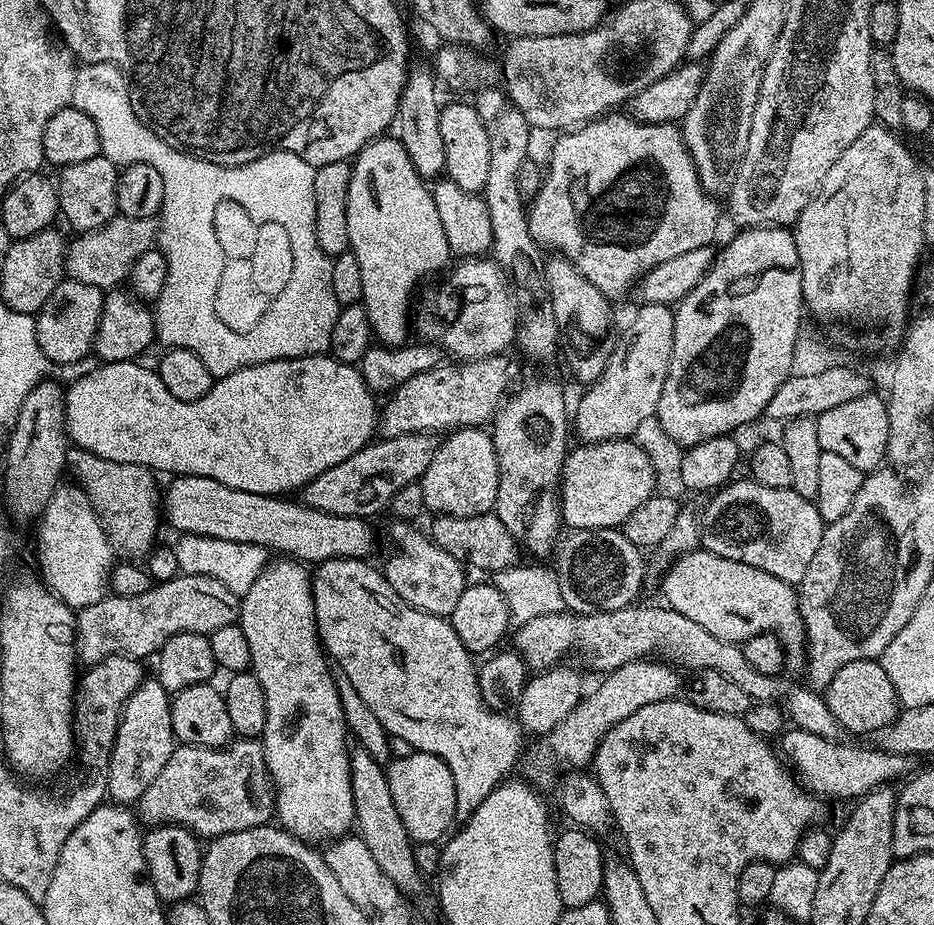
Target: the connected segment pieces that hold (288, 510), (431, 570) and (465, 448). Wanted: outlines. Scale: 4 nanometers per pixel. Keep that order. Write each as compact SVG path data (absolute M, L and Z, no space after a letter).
M176 476L173 481L168 492L166 488L163 493L162 512L166 524L177 528L180 534L210 536L239 544L257 544L301 562L368 558L376 544L376 536L368 525L371 523L358 516L326 514L302 502L296 501L295 504L292 498L234 490L222 482L214 482L214 478Z
M396 522L392 528L392 544L396 549L385 558L382 571L385 578L394 586L398 598L410 606L435 616L451 617L458 598L462 598L466 587L465 565L442 550L427 535L424 536L412 522Z
M483 427L458 428L447 433L439 441L434 458L430 458L430 466L426 466L418 483L422 486L424 506L429 513L470 516L491 513L495 509L499 477L498 454L494 454L494 442L491 435Z

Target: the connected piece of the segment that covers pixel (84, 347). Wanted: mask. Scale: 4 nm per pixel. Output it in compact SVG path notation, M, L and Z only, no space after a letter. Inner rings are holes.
M65 278L58 286L54 286L54 294L50 294L40 311L35 313L38 346L48 359L49 365L78 364L85 359L84 355L92 352L92 339L96 337L96 331L100 328L103 301L104 292L98 286L90 286L86 282Z

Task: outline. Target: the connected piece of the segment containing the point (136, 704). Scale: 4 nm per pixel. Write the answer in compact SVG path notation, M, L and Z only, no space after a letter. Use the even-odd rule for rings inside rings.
M146 678L130 694L126 706L120 715L118 722L118 734L114 738L114 750L110 754L108 763L108 791L107 799L113 804L123 804L125 806L135 805L146 794L146 786L158 778L158 774L166 767L166 761L170 759L170 754L178 747L175 734L172 733L172 723L170 722L170 710L172 701L170 694L162 686L162 682L155 678Z

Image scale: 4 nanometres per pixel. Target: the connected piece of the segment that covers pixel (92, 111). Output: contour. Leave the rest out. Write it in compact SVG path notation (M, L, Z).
M81 63L76 69L71 107L82 110L82 114L88 114L94 120L94 126L98 128L101 156L114 161L117 166L123 166L129 162L150 162L158 170L158 174L162 174L164 206L158 213L158 247L164 253L168 265L166 266L166 280L158 298L154 301L154 315L156 317L156 340L164 343L165 349L194 350L194 354L202 358L206 370L210 370L213 378L229 376L246 366L254 366L262 362L289 360L299 356L318 356L329 351L330 334L334 334L334 322L338 322L338 314L342 306L338 298L334 298L334 286L330 283L332 257L325 254L322 246L318 246L318 238L314 234L314 174L316 168L313 165L306 163L301 156L293 152L268 150L242 166L227 168L221 164L203 160L201 156L192 156L189 152L173 148L136 117L130 106L128 81L124 79L124 73L115 64Z

